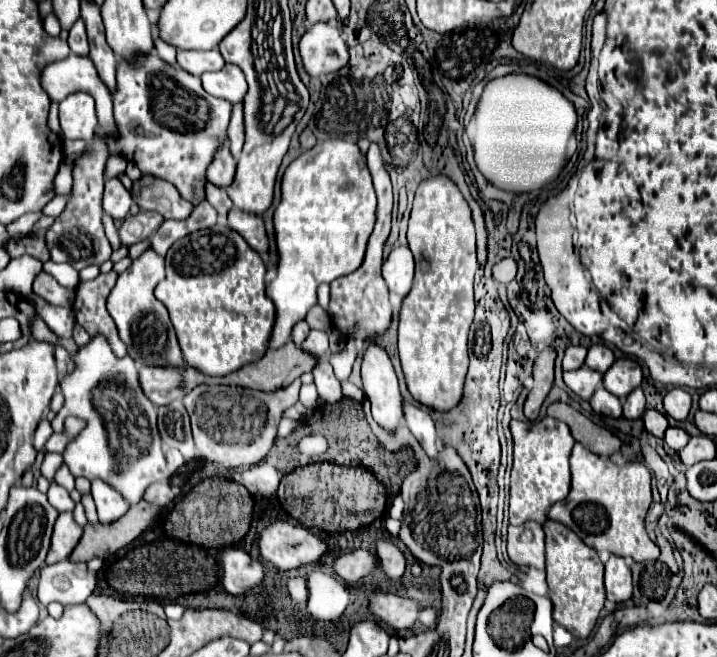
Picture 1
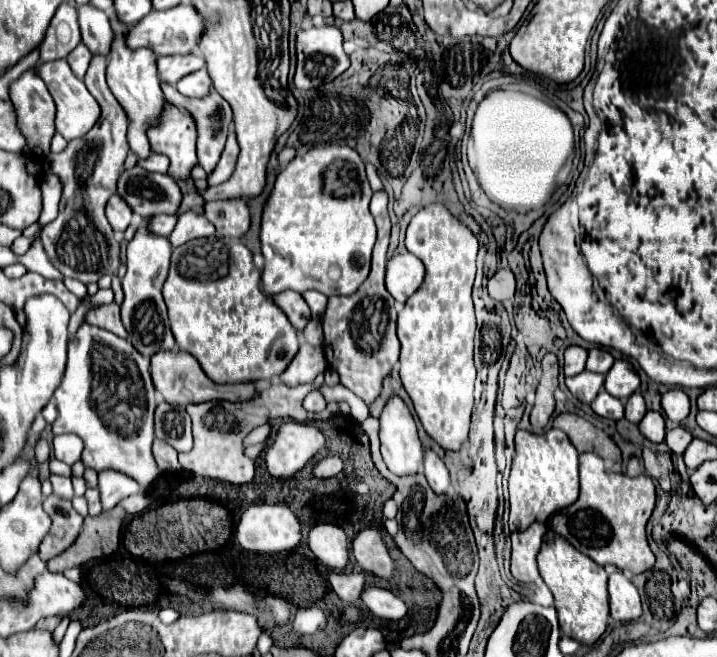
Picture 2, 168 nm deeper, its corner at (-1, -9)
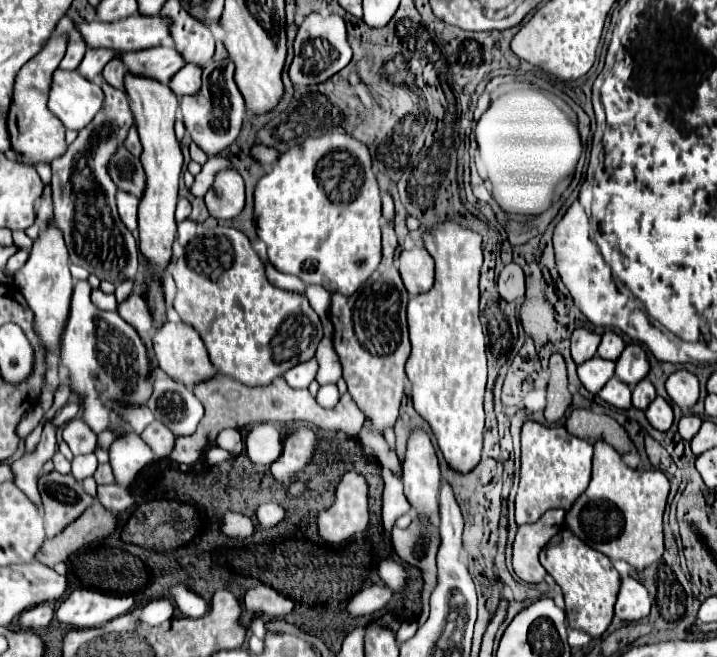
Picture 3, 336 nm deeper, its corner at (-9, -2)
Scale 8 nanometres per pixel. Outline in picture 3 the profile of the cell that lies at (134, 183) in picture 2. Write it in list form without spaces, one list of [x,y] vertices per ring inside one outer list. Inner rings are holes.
[[[121,147],[109,163],[109,173],[117,189],[141,199],[141,193],[145,193],[145,169],[141,169],[139,157],[131,155],[125,147]]]

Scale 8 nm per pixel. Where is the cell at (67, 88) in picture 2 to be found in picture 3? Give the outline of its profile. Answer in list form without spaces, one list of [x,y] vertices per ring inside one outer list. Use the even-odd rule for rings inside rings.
[[[57,69],[47,107],[63,121],[65,129],[79,131],[97,115],[103,103],[101,87],[81,77],[75,69]]]

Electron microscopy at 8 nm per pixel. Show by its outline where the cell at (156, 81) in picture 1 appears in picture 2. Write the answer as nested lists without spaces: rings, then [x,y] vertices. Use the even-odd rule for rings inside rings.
[[[171,104],[165,106],[165,116],[161,118],[161,124],[153,128],[153,132],[149,132],[153,152],[165,154],[171,160],[167,174],[181,180],[189,178],[191,168],[197,164],[195,140],[197,130],[193,128],[193,120],[189,120],[187,112],[181,112]]]

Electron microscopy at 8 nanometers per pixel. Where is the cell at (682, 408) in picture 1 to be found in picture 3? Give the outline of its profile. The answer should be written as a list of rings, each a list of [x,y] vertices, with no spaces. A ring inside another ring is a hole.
[[[679,369],[677,373],[673,373],[667,379],[665,387],[667,387],[671,401],[675,405],[679,405],[683,411],[689,411],[699,399],[699,381],[693,373],[689,373],[685,369]]]

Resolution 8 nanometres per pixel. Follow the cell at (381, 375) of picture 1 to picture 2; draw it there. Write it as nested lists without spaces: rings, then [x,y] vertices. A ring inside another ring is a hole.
[[[393,396],[381,414],[381,454],[383,454],[387,468],[395,476],[413,476],[423,470],[425,452],[417,436],[417,426],[415,426],[411,412],[407,410],[407,406],[403,404],[399,396]]]

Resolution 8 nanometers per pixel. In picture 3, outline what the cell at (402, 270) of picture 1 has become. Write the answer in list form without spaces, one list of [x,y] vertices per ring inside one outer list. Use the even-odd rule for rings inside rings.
[[[423,245],[403,249],[399,257],[399,273],[409,295],[429,291],[433,287],[433,273],[435,273],[433,257]]]

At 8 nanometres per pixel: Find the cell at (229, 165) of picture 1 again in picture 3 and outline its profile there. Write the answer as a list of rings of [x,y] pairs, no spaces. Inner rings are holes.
[[[229,59],[209,61],[203,69],[203,87],[195,95],[181,97],[181,117],[191,139],[207,153],[219,155],[239,135],[243,121],[243,95],[233,81],[233,63]]]

